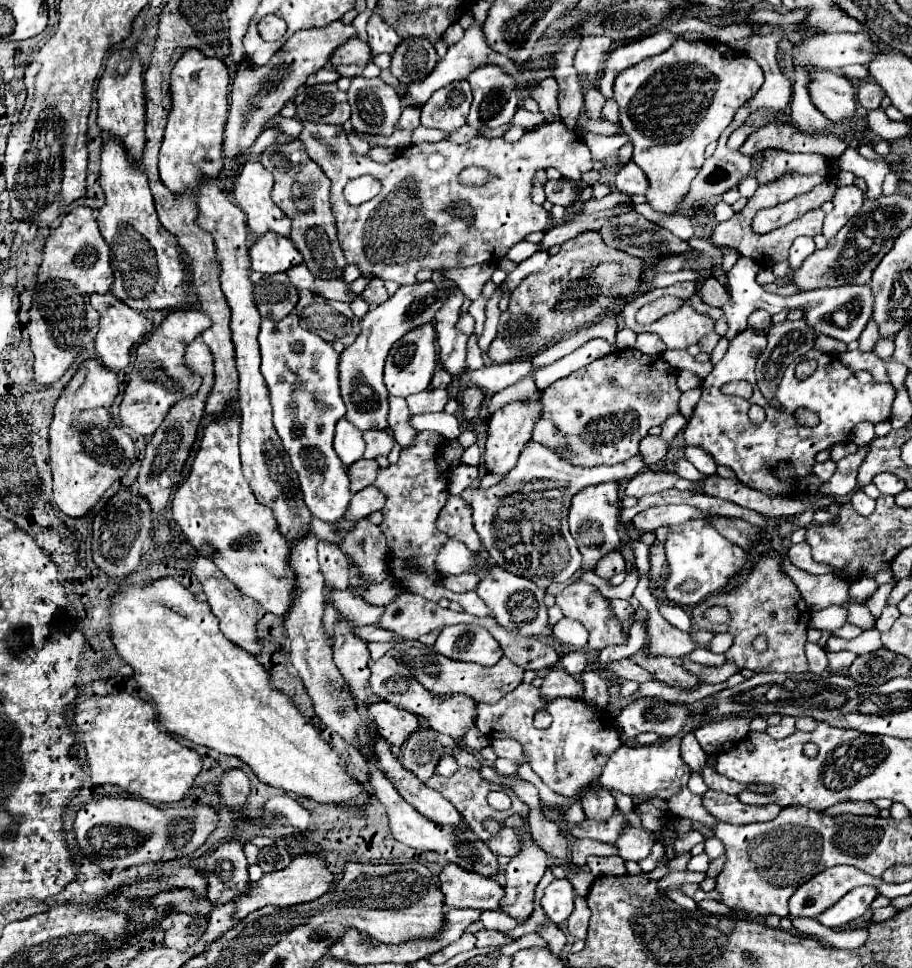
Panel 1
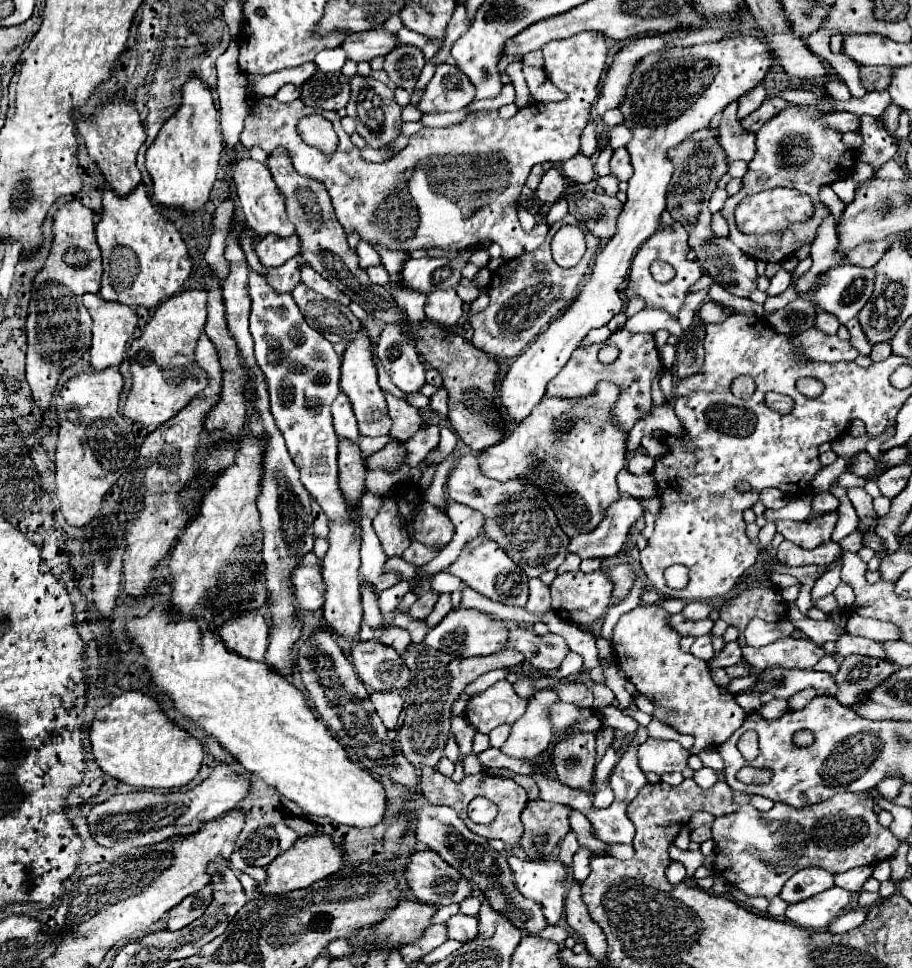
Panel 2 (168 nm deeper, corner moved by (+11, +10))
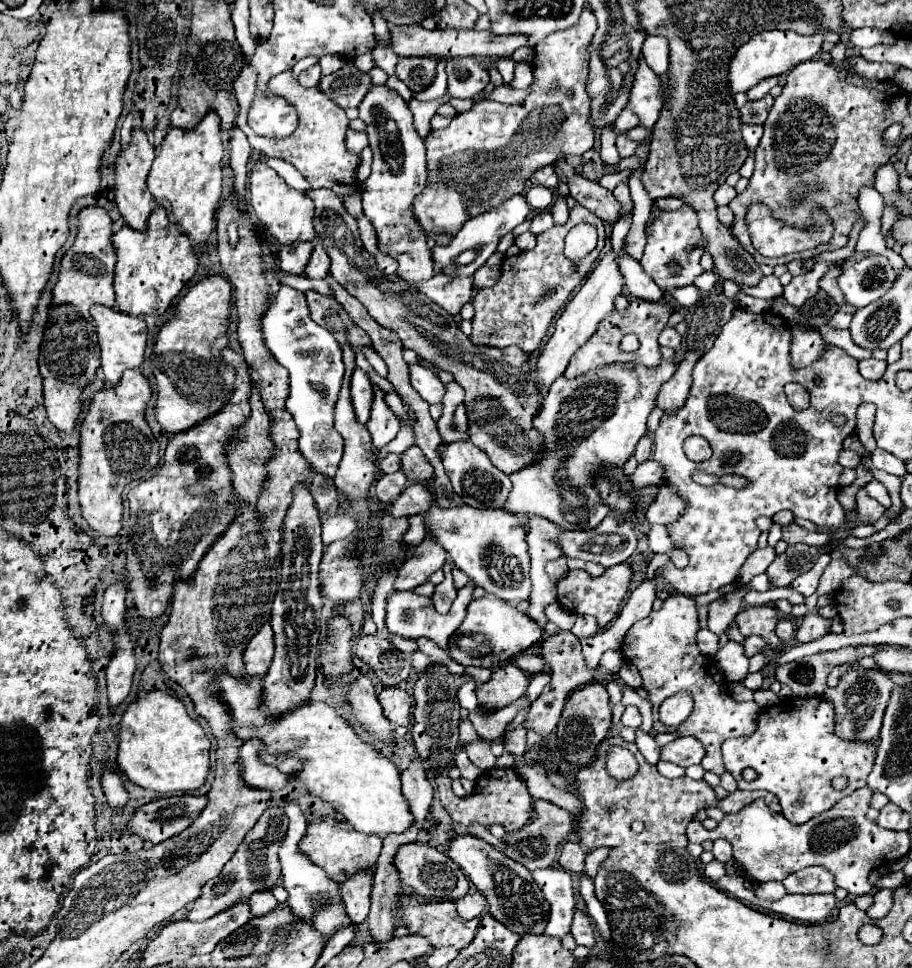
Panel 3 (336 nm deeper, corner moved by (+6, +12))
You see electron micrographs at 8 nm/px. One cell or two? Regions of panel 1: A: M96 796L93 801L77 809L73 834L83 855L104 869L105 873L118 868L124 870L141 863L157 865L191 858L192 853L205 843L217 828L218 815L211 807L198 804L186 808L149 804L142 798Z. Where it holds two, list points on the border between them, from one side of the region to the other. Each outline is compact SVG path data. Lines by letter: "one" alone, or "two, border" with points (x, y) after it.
A: one

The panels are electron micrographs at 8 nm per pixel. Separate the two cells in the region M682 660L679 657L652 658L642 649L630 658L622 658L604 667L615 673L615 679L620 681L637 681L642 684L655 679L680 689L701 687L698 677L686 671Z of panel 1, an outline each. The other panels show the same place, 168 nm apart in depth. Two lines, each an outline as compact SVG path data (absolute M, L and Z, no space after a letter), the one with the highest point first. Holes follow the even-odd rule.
M642 649L630 657L630 659L634 660L641 668L652 673L657 681L665 682L680 689L701 687L698 677L692 675L683 667L682 658L660 656L652 658L647 656Z
M622 658L621 660L611 662L604 667L615 673L615 679L620 681L637 681L639 684L642 684L654 679L652 673L641 668L640 665L637 665L637 663L630 658Z

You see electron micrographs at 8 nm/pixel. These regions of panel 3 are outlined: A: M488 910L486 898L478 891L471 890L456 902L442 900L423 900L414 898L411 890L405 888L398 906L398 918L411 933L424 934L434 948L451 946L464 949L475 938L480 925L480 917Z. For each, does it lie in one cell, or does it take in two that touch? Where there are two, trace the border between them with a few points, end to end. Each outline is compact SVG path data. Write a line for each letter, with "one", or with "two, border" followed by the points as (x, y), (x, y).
A: two, border (456, 902), (457, 913), (464, 920), (475, 917), (479, 918)

